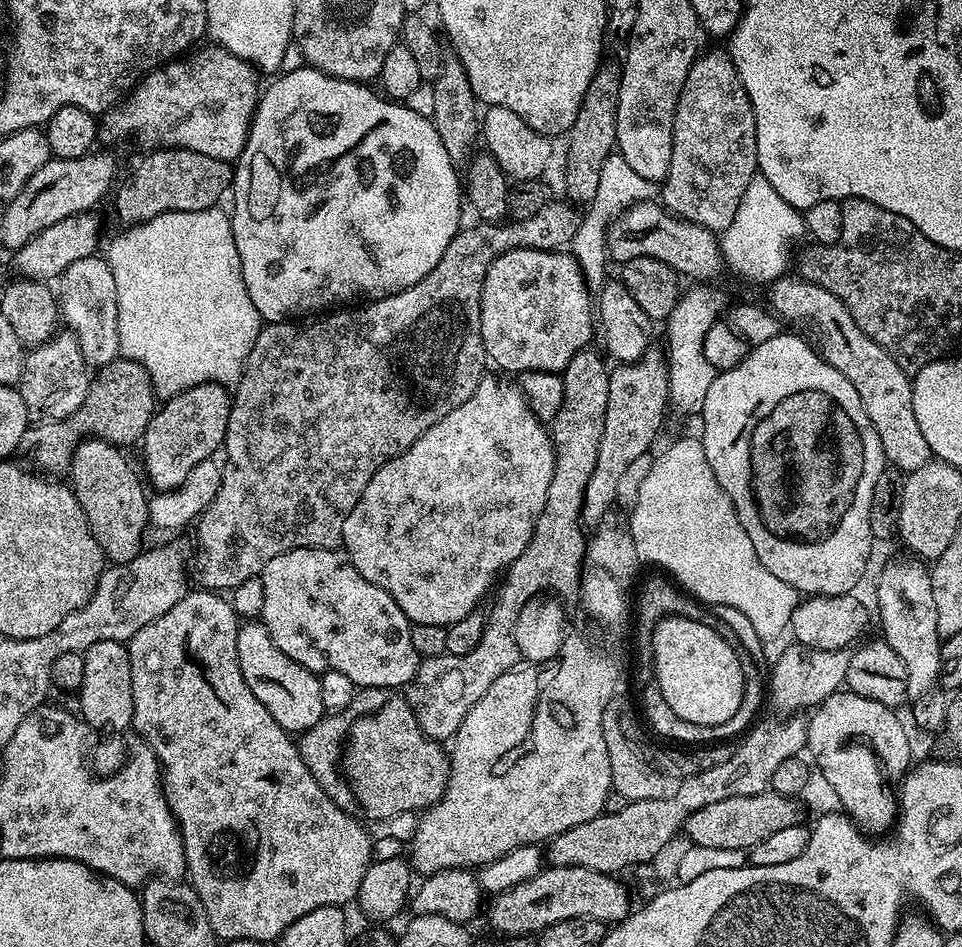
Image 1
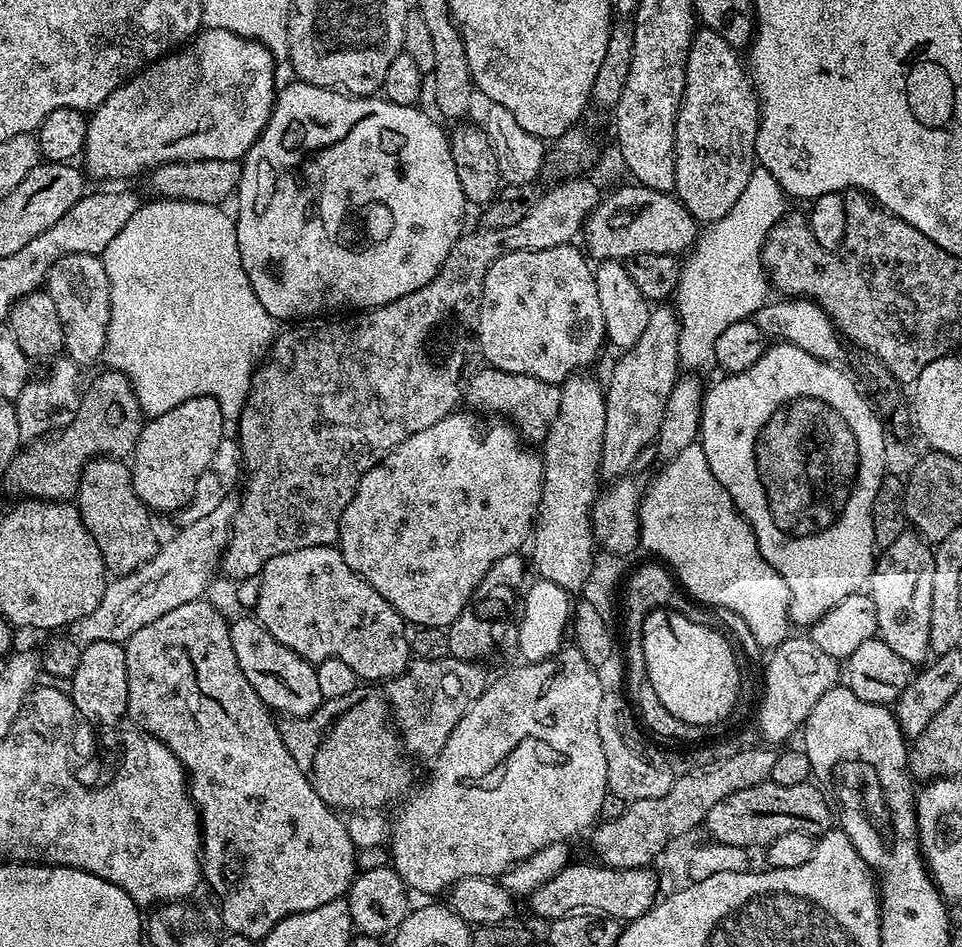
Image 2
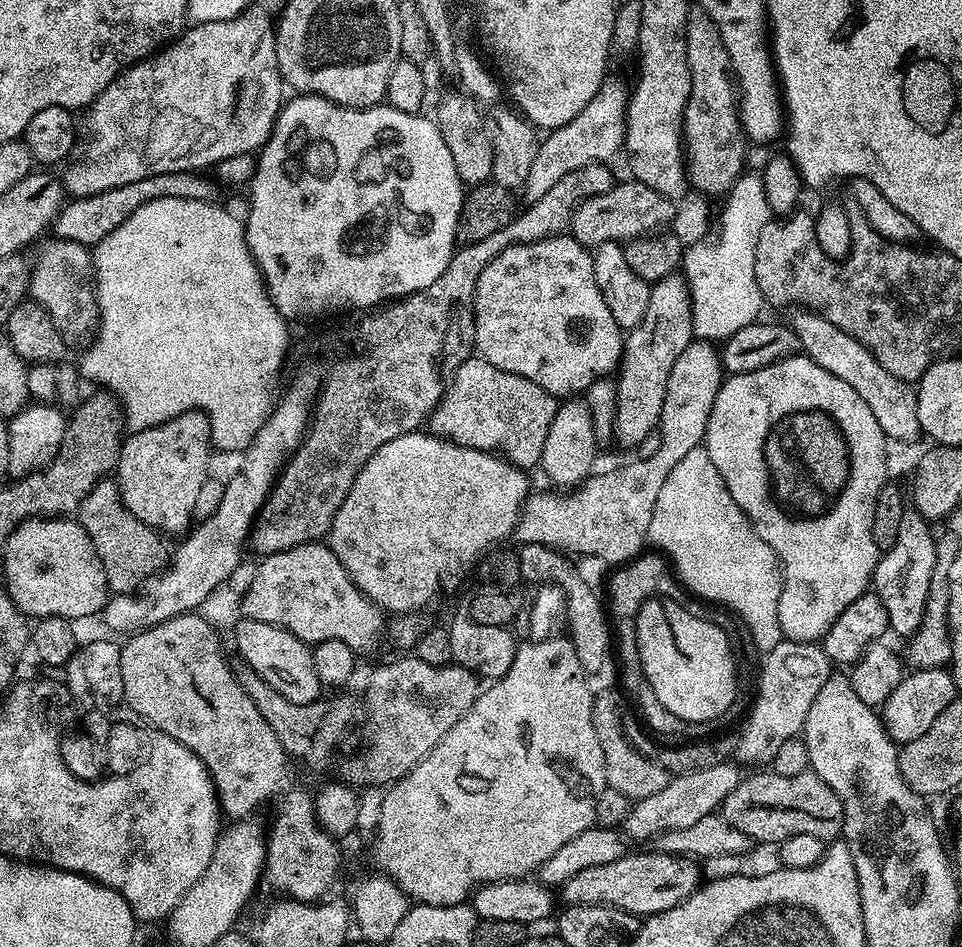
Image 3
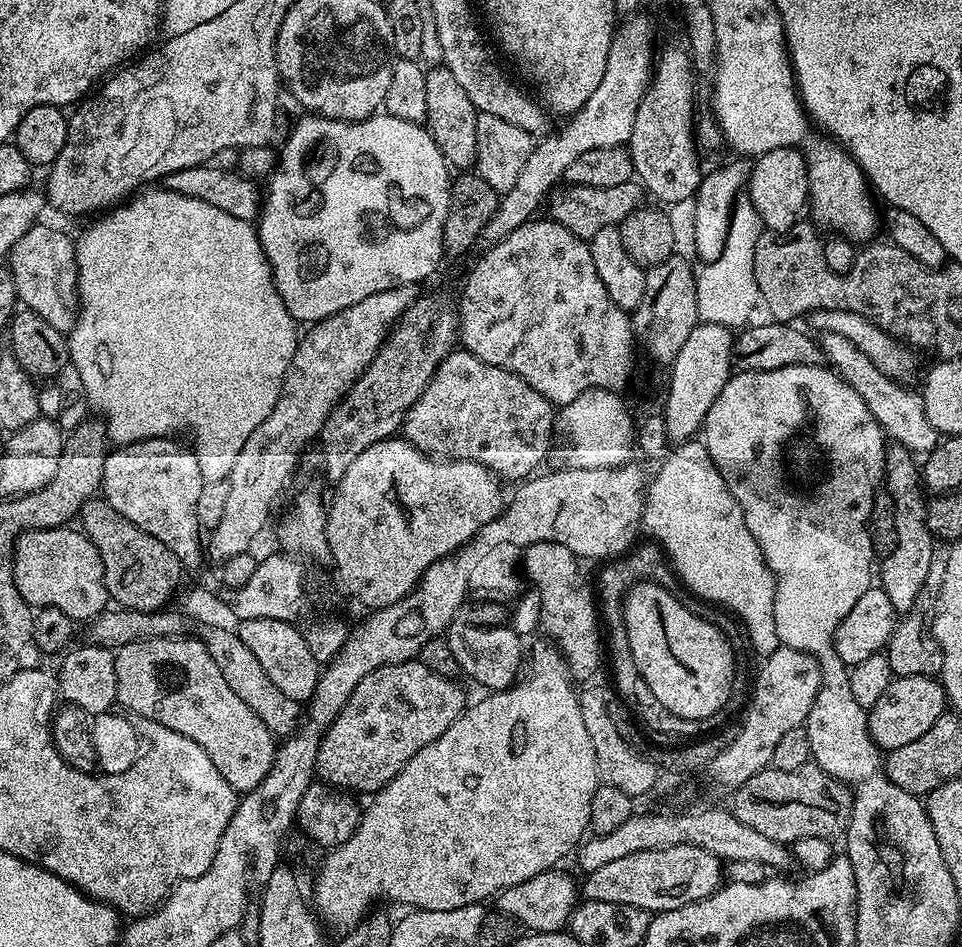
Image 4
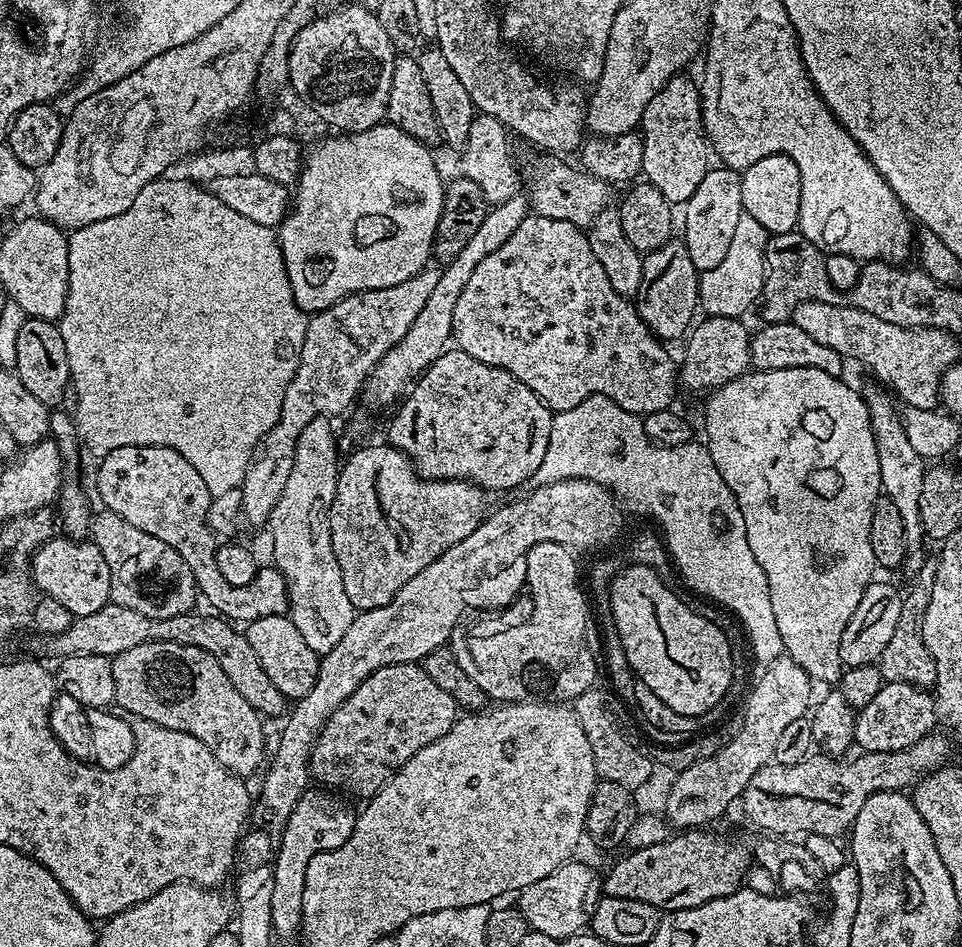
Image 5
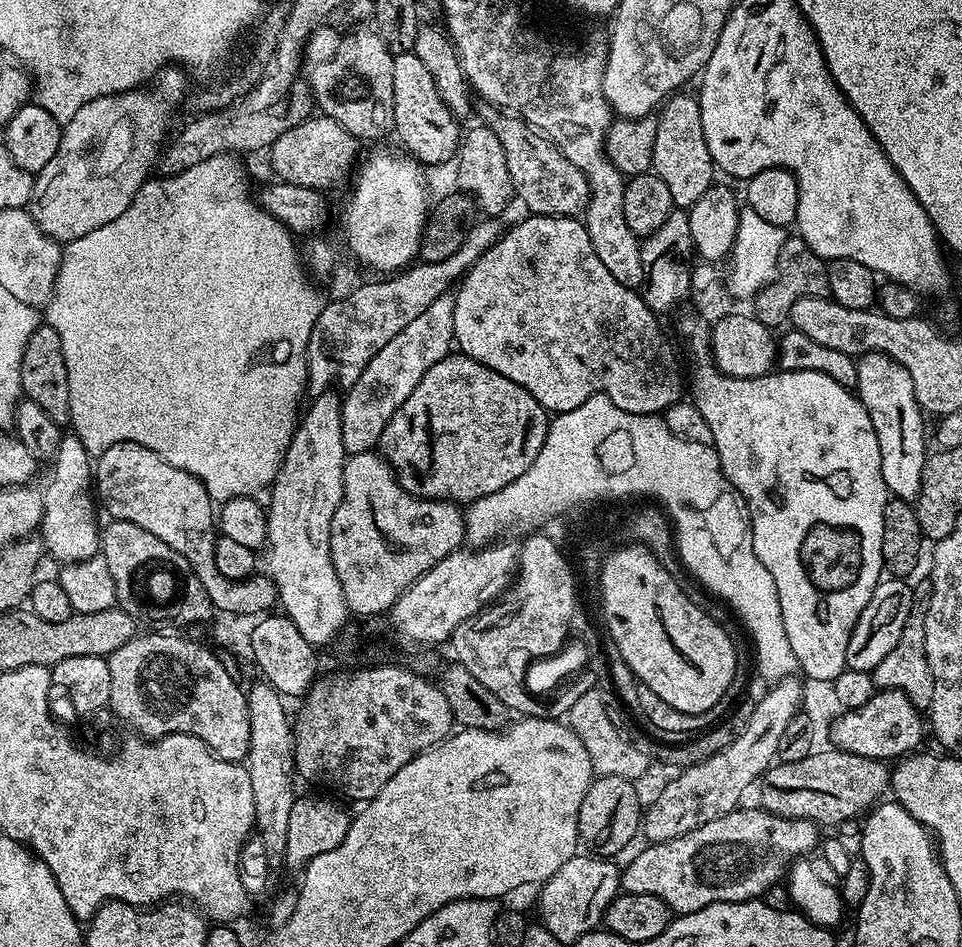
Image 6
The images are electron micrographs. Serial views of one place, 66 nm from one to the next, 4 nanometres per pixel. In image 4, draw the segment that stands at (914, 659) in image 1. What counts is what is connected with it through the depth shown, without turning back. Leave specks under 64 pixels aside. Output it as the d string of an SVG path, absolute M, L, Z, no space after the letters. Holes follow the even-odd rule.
M893 443L887 449L884 458L884 479L886 490L890 498L894 498L894 522L898 525L898 542L894 550L888 556L883 557L882 563L878 568L878 584L883 588L886 598L896 607L897 613L903 614L916 606L916 599L926 582L926 574L930 571L930 554L934 537L928 528L928 500L926 499L925 489L922 487L922 472L918 467L917 457L902 445Z

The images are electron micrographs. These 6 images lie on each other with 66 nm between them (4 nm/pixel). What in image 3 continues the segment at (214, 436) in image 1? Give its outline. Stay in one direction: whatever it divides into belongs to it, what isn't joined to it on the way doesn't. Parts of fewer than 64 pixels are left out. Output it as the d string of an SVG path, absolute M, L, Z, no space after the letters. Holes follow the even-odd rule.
M183 412L170 422L162 422L153 428L125 435L120 446L120 461L114 469L114 479L120 488L122 502L134 518L146 522L157 532L180 532L184 534L193 527L198 493L202 491L205 480L209 479L208 459L214 453L210 422L204 412Z

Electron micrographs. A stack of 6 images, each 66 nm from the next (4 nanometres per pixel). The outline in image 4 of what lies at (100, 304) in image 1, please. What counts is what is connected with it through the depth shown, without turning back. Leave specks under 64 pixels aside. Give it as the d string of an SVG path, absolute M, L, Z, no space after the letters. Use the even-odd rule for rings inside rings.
M37 222L30 230L26 230L26 234L22 234L22 238L18 238L18 242L14 242L6 257L6 267L14 278L17 301L27 311L50 322L54 330L65 334L72 331L80 314L78 266L73 237L56 228L47 228L44 222Z

